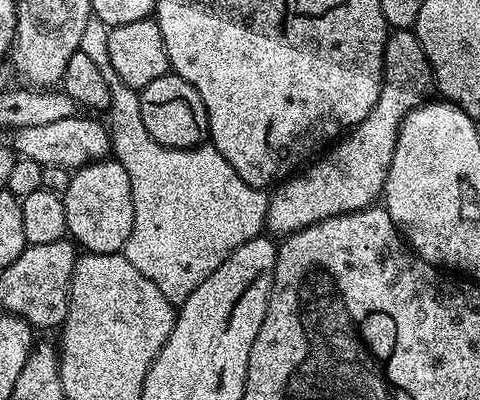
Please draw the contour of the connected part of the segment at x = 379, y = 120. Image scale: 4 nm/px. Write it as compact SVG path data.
M393 29L384 49L384 87L378 96L378 104L366 120L347 131L323 155L325 158L321 162L313 161L307 168L285 178L269 193L264 220L267 233L287 236L327 218L353 214L373 205L384 193L386 172L390 168L402 120L414 107L423 106L431 95L428 93L433 90L432 65L415 33L411 29Z

